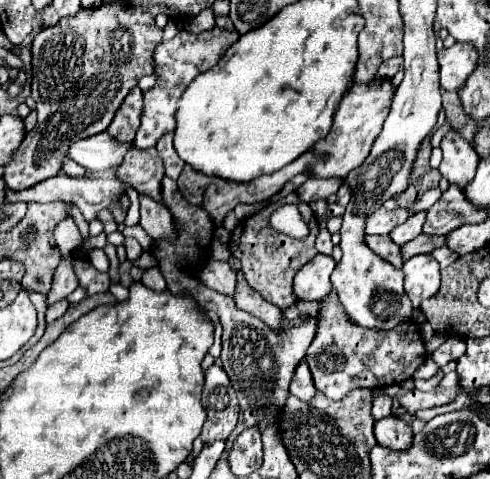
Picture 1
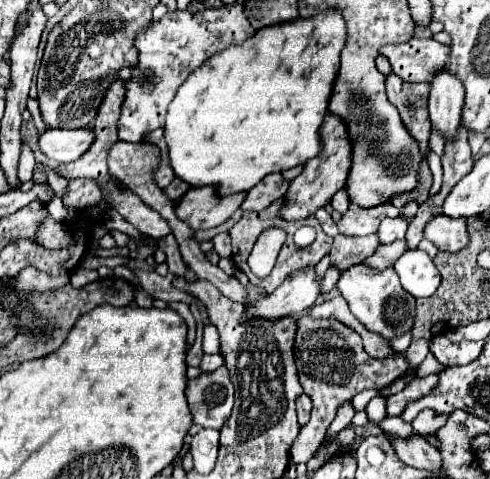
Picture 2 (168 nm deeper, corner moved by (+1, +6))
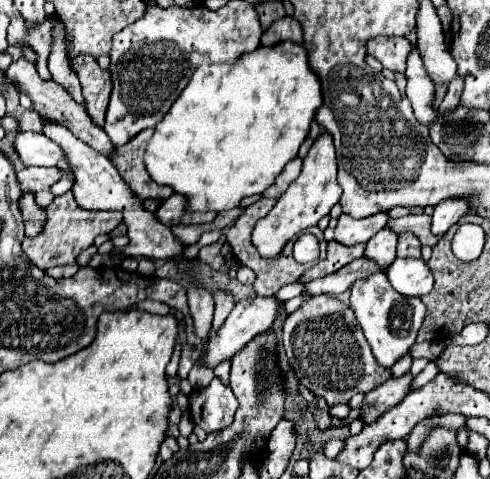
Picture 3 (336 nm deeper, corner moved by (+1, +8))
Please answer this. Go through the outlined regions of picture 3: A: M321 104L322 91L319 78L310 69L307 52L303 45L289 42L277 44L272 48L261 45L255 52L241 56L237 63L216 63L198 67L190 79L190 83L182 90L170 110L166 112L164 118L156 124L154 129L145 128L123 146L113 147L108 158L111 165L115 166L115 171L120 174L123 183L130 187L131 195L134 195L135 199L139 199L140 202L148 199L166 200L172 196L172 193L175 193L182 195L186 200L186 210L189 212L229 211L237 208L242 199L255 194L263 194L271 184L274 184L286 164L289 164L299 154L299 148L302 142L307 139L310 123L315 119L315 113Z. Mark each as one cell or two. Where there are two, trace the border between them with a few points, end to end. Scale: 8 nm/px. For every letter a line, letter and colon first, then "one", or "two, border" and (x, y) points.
A: two, border (154, 129), (145, 146), (142, 164), (146, 173), (156, 183), (168, 186), (173, 192)

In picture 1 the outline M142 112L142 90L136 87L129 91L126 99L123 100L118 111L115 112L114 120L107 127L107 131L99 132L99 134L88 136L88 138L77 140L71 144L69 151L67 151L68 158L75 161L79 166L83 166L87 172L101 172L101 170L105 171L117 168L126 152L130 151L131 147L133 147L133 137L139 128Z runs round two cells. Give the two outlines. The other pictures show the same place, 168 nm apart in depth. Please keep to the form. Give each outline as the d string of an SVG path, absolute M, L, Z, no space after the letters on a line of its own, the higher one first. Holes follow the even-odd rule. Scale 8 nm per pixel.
M133 88L117 112L114 120L107 127L107 133L120 143L132 143L139 128L143 112L143 96L141 88Z
M103 131L71 144L67 156L87 172L101 172L117 168L131 147L133 143L120 143Z

